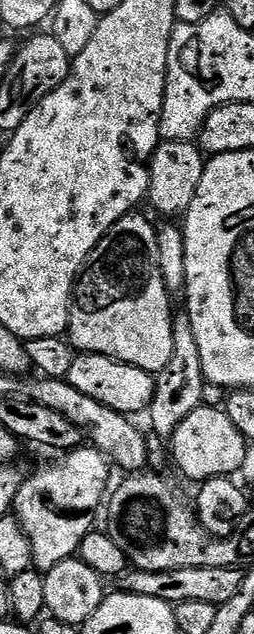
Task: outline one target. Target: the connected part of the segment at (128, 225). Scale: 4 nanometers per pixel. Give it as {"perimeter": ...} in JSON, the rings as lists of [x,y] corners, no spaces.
{"perimeter":[[[141,212],[123,216],[105,233],[103,240],[99,240],[99,244],[91,252],[88,265],[81,271],[77,284],[73,287],[67,338],[74,351],[118,358],[119,361],[135,368],[143,368],[154,376],[167,368],[173,355],[175,313],[173,314],[173,306],[169,303],[172,302],[171,296],[159,272],[158,256],[157,226],[149,223]]]}

